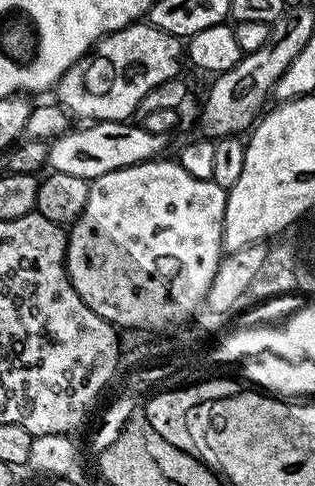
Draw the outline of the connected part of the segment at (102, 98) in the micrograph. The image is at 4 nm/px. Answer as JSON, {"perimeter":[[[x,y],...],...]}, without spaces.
{"perimeter":[[[147,20],[132,22],[125,29],[108,34],[95,43],[91,52],[59,81],[57,102],[75,120],[126,122],[138,111],[141,100],[157,88],[157,84],[180,77],[184,73],[183,66],[184,39],[161,32],[161,28]]]}

